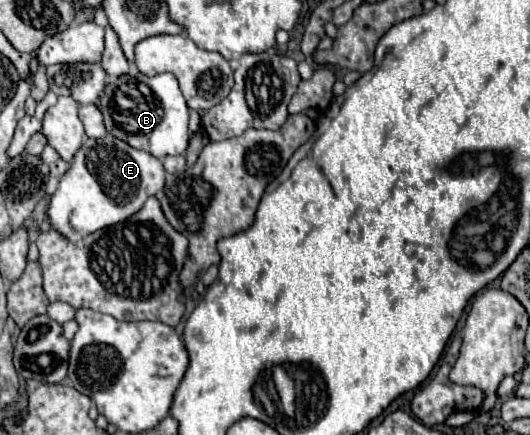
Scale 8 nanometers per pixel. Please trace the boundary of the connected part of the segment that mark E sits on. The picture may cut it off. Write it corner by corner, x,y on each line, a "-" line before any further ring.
112,134
100,140
86,138
50,198
48,218
54,230
64,234
70,242
78,242
100,228
118,224
136,214
148,196
164,188
164,178
166,170
152,154
132,148

